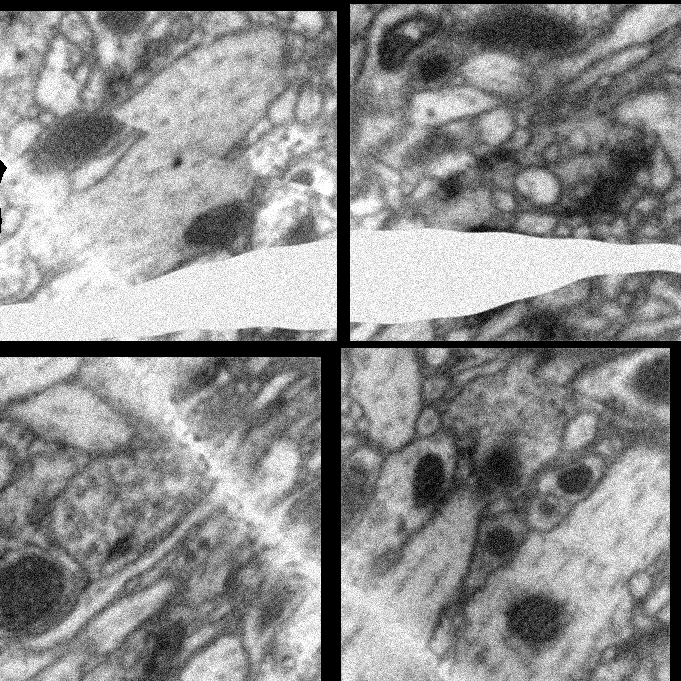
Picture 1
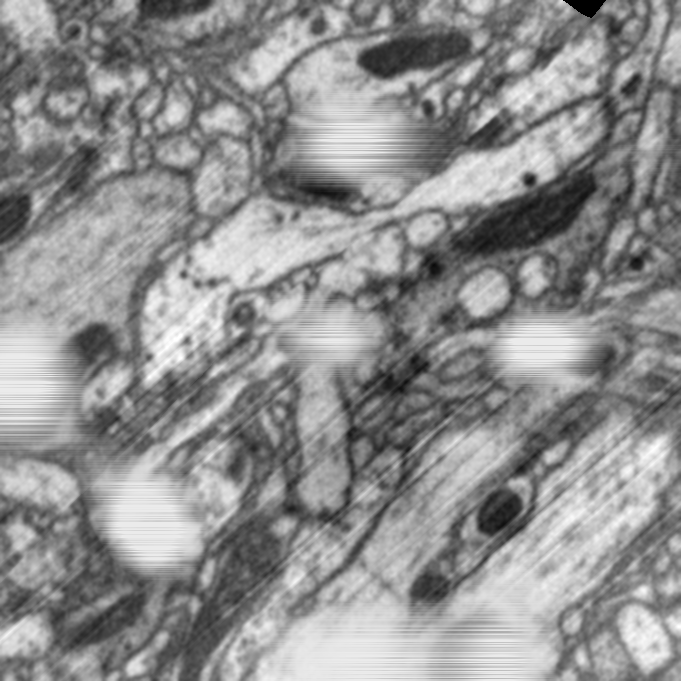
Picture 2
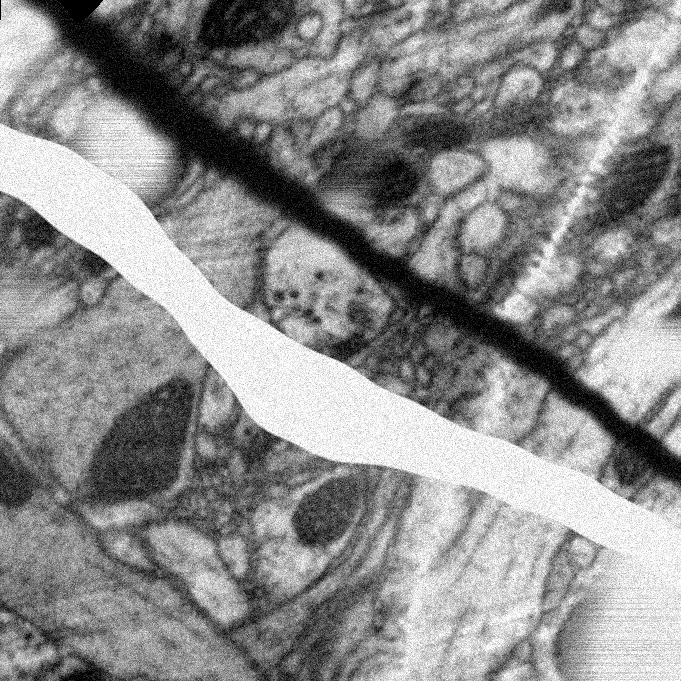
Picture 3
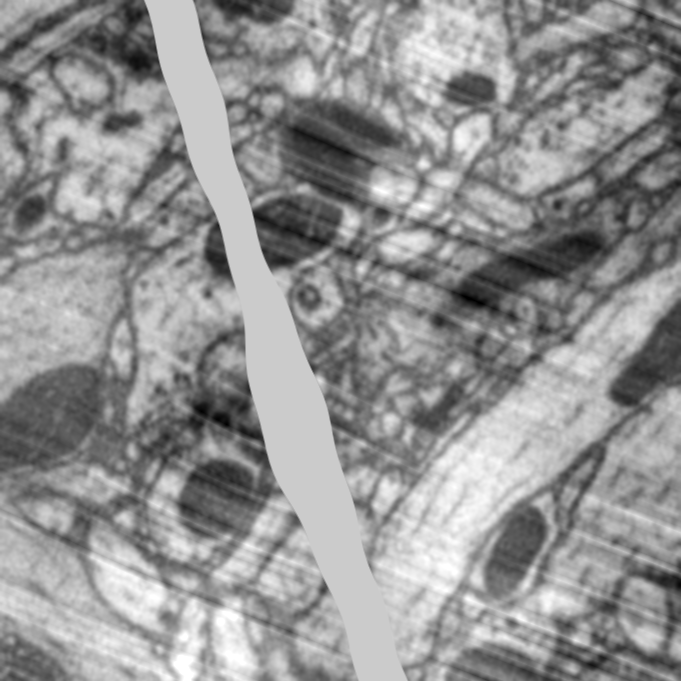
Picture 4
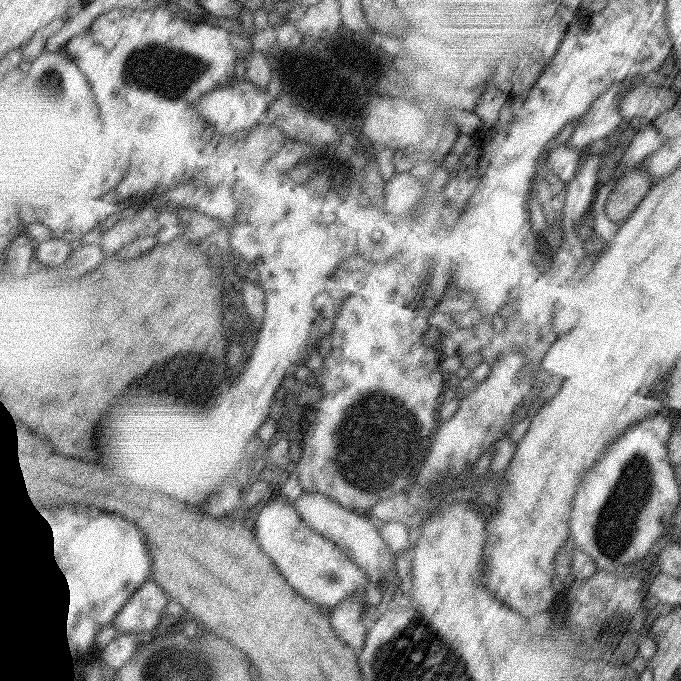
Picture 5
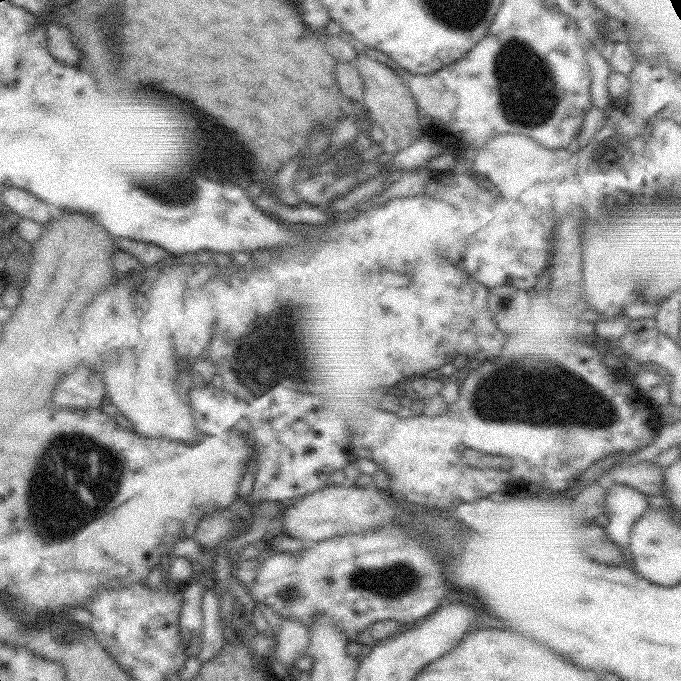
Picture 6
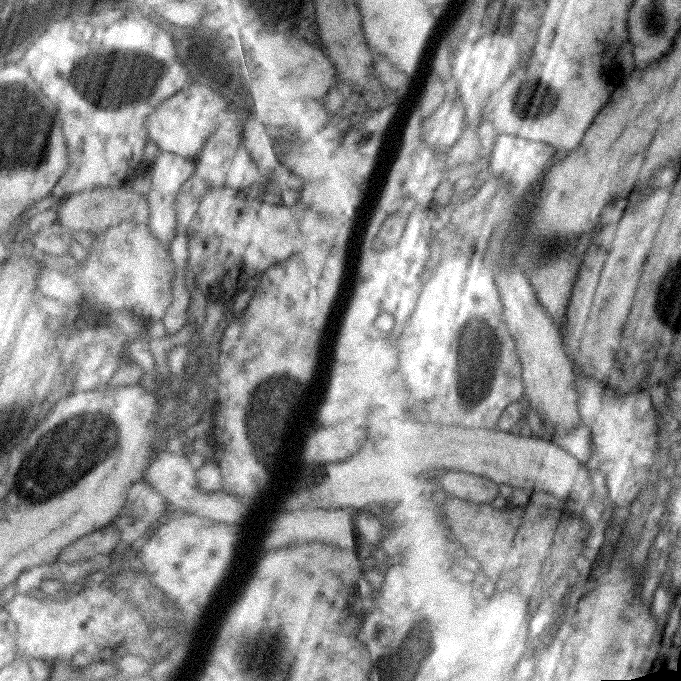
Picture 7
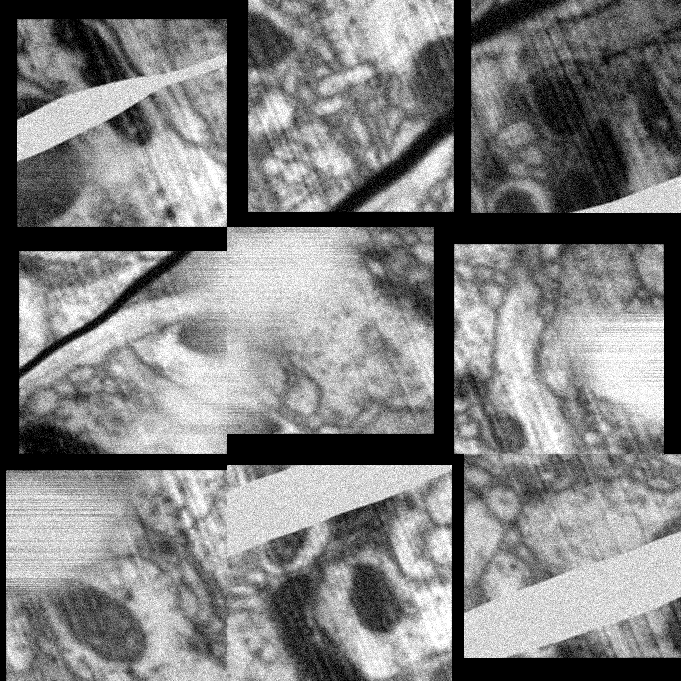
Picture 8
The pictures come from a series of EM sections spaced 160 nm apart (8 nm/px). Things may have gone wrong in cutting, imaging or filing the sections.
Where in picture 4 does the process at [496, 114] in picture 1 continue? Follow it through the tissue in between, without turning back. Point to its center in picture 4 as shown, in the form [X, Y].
[402, 246]

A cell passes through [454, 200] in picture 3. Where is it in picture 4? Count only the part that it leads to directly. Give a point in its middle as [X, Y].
[470, 136]

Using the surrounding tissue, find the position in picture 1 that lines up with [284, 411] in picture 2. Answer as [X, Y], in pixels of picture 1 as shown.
[350, 380]

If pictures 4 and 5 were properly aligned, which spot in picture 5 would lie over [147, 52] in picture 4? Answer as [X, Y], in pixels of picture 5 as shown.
[202, 0]

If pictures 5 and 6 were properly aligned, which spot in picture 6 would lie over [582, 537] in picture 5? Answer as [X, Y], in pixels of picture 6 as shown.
[283, 566]

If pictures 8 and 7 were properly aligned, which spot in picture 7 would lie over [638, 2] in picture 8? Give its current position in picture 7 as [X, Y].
[372, 83]

